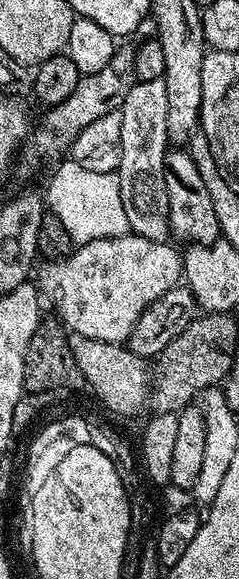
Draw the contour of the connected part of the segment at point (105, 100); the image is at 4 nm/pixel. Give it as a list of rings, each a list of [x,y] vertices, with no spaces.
[[[118,46],[111,61],[107,61],[107,65],[99,69],[99,73],[82,75],[67,101],[59,101],[59,105],[44,112],[46,115],[38,123],[36,120],[35,126],[19,148],[19,167],[21,163],[23,170],[33,171],[44,159],[60,160],[68,152],[75,137],[83,129],[87,129],[87,125],[99,121],[99,117],[107,117],[107,113],[121,110],[123,101],[127,101],[127,93],[131,93],[136,82],[138,80],[135,77],[135,50],[132,46]]]

